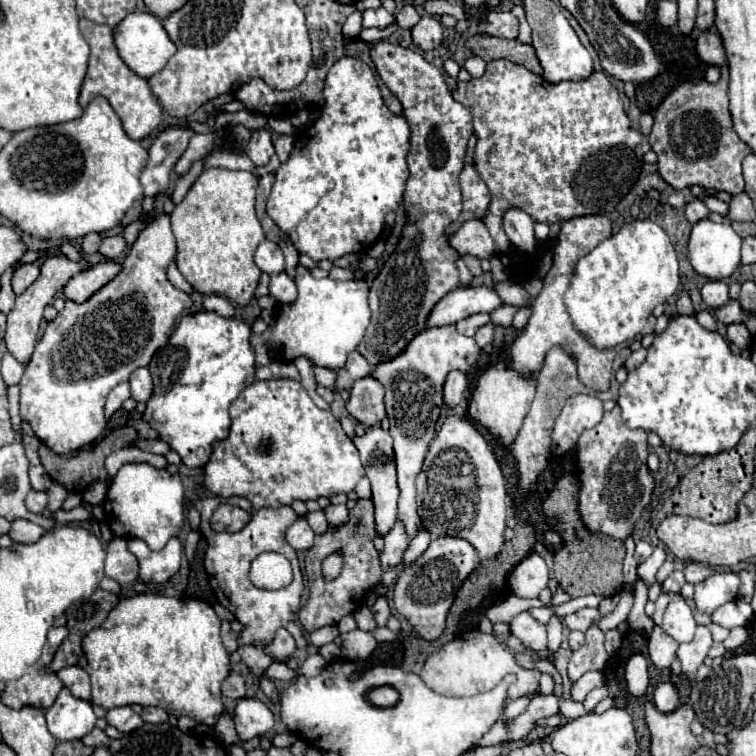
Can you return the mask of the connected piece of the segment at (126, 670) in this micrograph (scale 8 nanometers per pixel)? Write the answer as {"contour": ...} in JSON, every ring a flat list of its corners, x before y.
{"contour":[[158,594,124,598,100,628,82,640,92,680,92,704,104,710,128,704,160,706,174,716,190,716,214,726,222,714,220,684,230,672,220,640,220,618,210,604]]}

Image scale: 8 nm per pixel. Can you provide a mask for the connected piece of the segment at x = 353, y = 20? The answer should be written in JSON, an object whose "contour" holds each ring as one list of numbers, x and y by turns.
{"contour":[[360,10,352,12,352,14,348,16,344,28,346,28,346,36,358,36,360,30,362,30,362,12,360,12]]}

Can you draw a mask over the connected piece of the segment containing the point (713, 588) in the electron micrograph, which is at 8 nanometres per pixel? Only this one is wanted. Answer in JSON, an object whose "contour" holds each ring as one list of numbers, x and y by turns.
{"contour":[[716,572,694,586,694,602,698,612,712,614,722,604,736,600,740,576,736,572]]}

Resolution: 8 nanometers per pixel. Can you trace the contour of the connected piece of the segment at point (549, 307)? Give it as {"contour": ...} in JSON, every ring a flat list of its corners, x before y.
{"contour":[[606,214,576,216,576,218,570,218,570,220,562,222,558,242,554,246,554,264,552,264,550,272,546,274,546,278,544,278,542,292,532,302,532,314,530,314,530,320,528,320,526,328,514,340,514,344,512,344,510,352,508,352,510,358,512,358,512,368,514,370,520,370,524,374,538,372,542,368,546,350,550,350,554,344,560,344,570,354,576,356,576,360,578,360,578,376,588,388,602,390,602,392,610,388,613,350,621,349,625,345,629,345,630,342,626,341,610,350,598,350,582,332,576,330,568,310,566,310,566,304,564,304,564,294,566,294,566,288,570,286,570,280,574,276,576,262,582,256,590,254,602,240,606,240,610,236,612,236,612,222,610,222,610,218]]}

